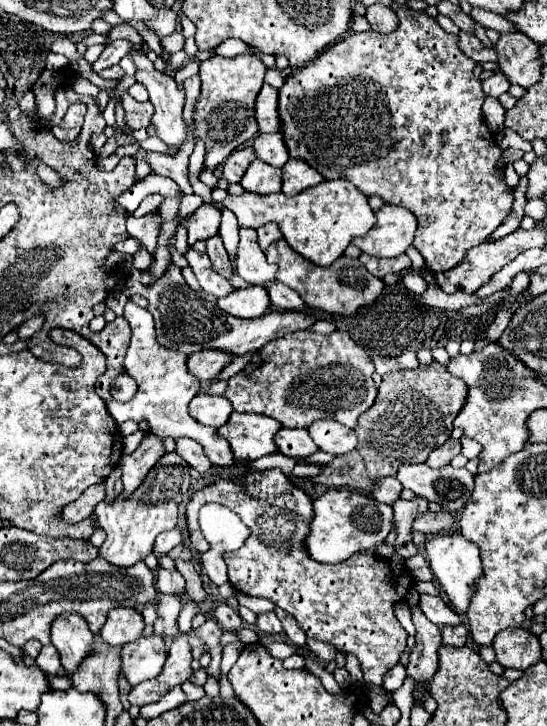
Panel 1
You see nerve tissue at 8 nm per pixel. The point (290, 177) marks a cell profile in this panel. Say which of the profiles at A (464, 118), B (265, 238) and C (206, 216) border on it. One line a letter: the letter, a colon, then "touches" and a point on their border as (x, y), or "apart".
A: touches (309, 165)
B: apart
C: apart

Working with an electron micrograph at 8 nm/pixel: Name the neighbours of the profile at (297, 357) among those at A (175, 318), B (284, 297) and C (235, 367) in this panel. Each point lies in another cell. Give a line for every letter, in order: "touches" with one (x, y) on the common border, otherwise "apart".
A: touches (280, 337)
B: apart
C: touches (243, 368)

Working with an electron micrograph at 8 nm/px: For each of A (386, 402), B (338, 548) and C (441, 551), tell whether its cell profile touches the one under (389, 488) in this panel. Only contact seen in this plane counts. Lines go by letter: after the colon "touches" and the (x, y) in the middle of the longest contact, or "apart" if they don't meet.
A: touches (378, 479)
B: touches (378, 500)
C: apart

